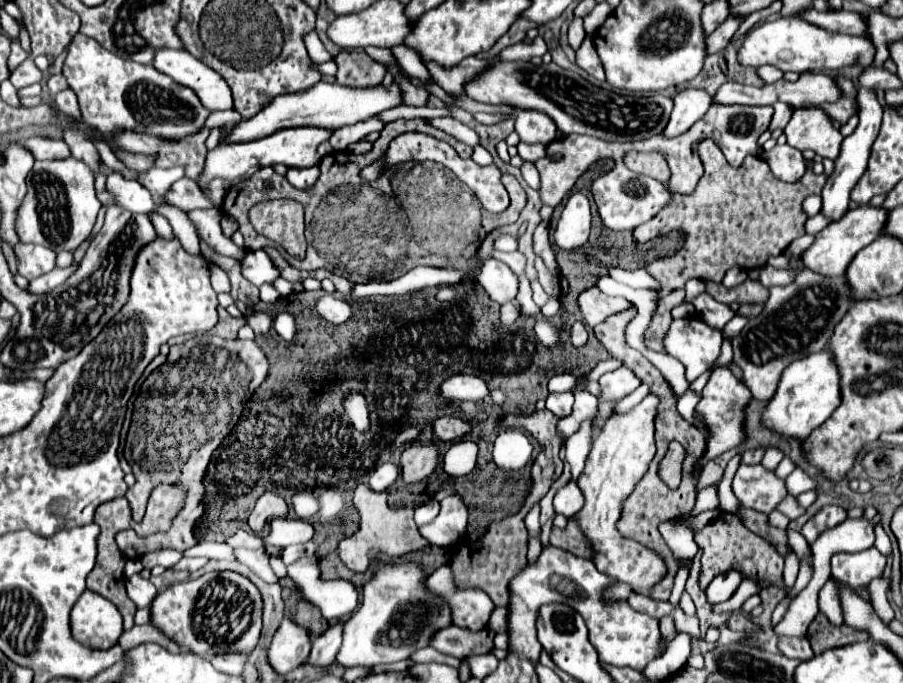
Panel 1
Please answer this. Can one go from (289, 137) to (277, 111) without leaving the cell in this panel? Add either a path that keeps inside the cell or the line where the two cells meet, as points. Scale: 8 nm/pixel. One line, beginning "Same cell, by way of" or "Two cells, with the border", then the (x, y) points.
Two cells, with the border (224, 142), (251, 142), (252, 140), (275, 134), (278, 130), (283, 130), (284, 128), (302, 126), (317, 126), (333, 131)

